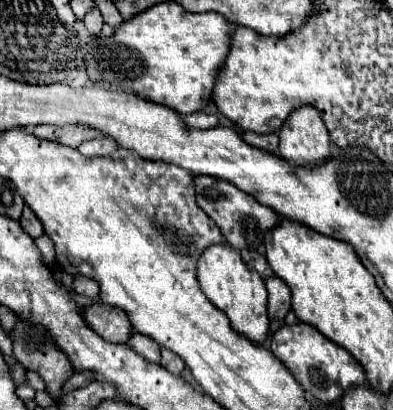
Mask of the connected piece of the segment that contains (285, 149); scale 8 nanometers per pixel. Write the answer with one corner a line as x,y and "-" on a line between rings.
309,105
295,109
279,129
279,155
297,167
317,167
331,157
329,133

